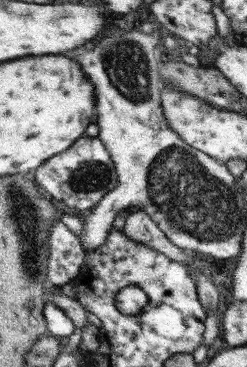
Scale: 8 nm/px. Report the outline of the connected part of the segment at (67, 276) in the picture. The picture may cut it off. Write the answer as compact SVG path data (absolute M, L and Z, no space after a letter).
M56 220L50 232L49 279L55 286L72 284L81 276L87 263L87 252L81 237L64 223Z

